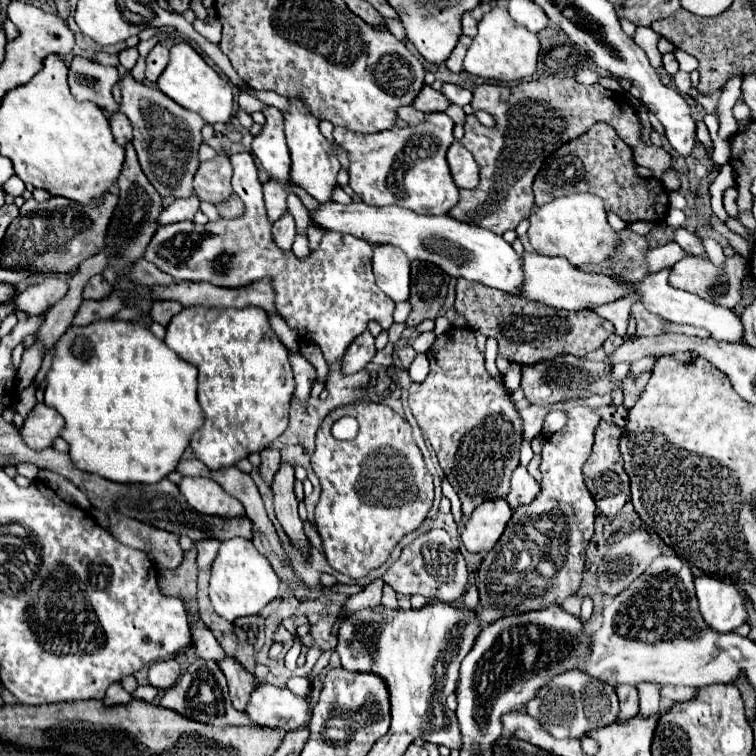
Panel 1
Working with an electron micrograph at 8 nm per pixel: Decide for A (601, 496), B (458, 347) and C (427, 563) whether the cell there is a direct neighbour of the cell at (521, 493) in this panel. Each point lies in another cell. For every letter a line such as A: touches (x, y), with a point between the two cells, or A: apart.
A: apart
B: touches (509, 480)
C: apart

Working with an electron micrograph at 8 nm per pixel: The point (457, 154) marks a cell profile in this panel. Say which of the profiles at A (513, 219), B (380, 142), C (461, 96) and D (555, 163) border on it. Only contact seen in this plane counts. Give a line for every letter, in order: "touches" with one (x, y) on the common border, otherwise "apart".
A: touches (476, 163)
B: touches (449, 167)
C: apart
D: apart

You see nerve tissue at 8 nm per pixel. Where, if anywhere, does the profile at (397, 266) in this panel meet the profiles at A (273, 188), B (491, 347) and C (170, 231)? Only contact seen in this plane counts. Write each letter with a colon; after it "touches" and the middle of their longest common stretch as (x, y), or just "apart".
A: apart
B: apart
C: touches (375, 279)

